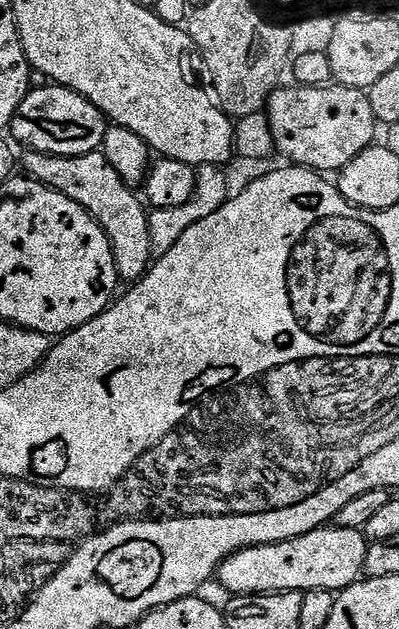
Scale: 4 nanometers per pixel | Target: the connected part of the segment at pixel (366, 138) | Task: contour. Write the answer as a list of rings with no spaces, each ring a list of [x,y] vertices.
[[[336,83],[306,89],[285,88],[278,87],[270,94],[267,116],[276,152],[289,160],[286,162],[333,175],[378,140],[379,126],[366,90]]]

